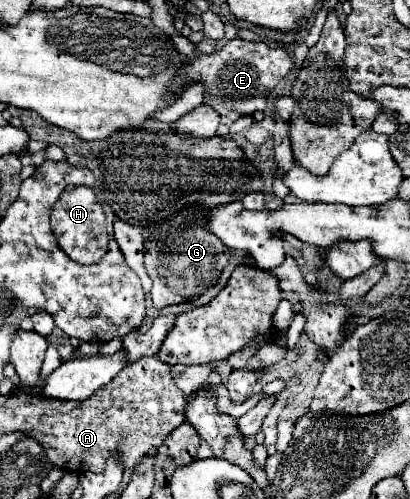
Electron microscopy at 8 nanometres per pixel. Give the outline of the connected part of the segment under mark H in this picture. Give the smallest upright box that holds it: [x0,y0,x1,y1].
[50,187,108,265]

